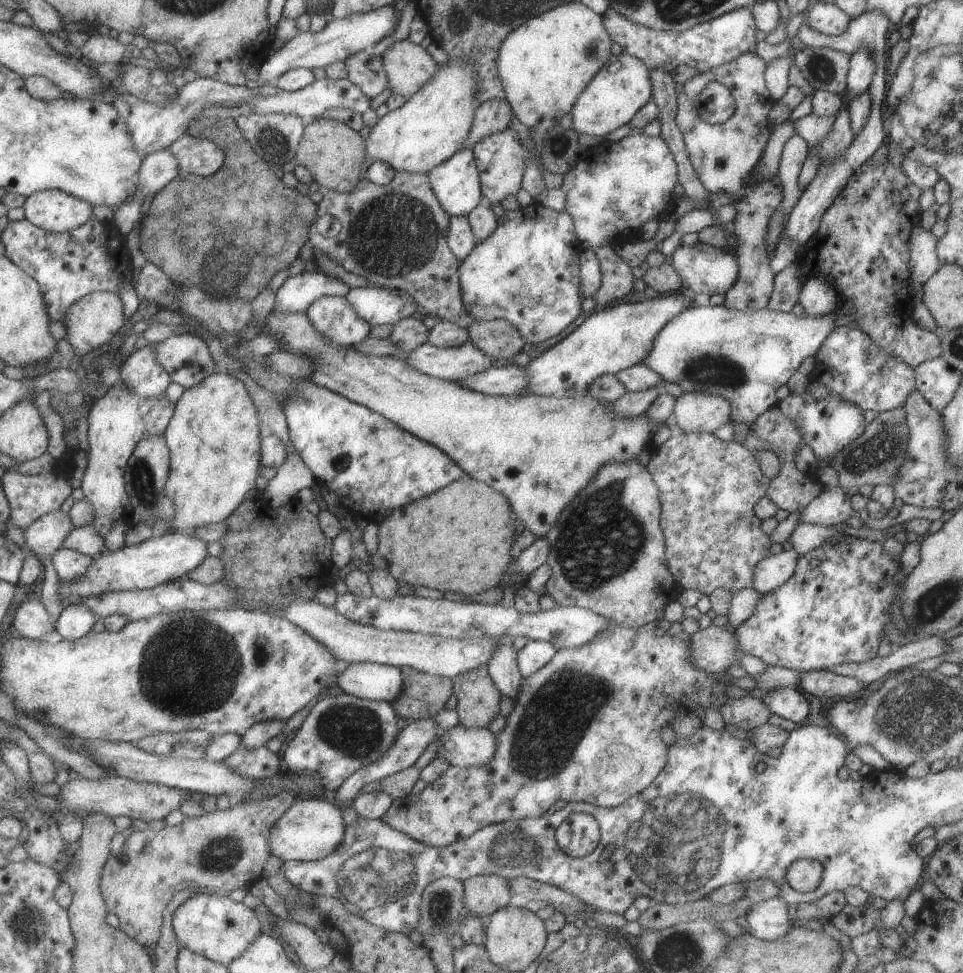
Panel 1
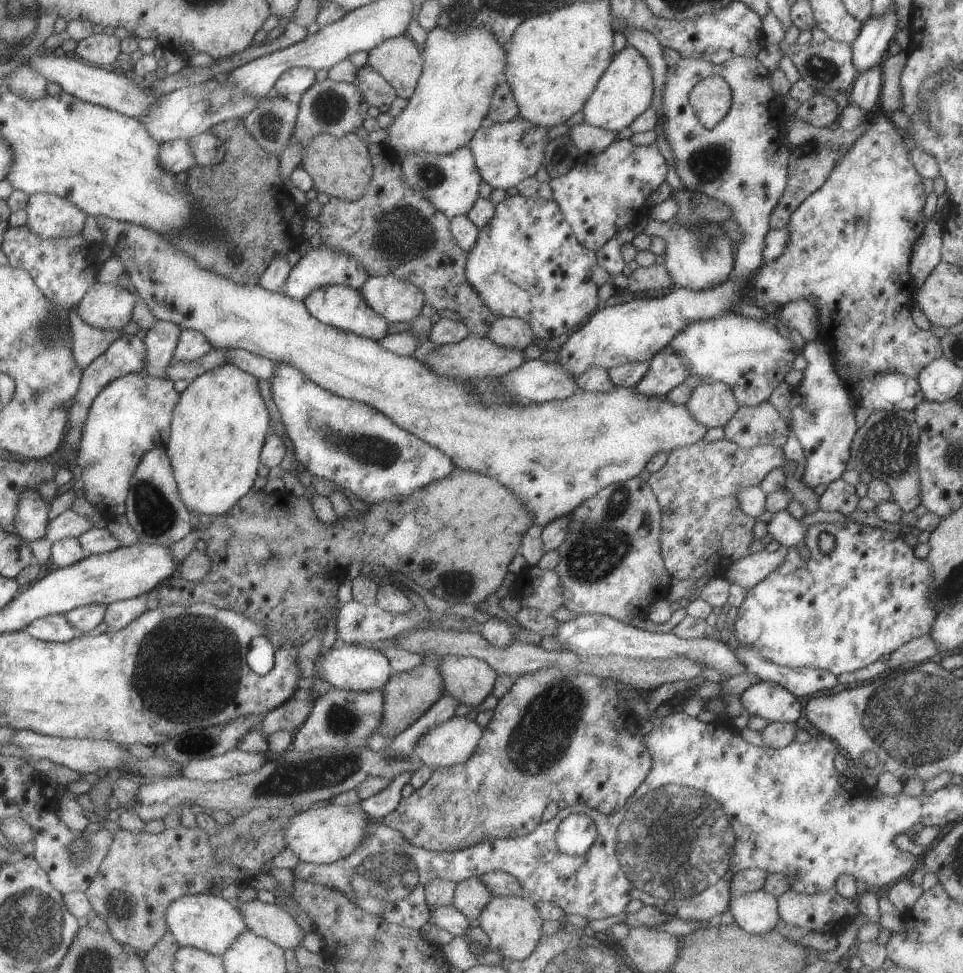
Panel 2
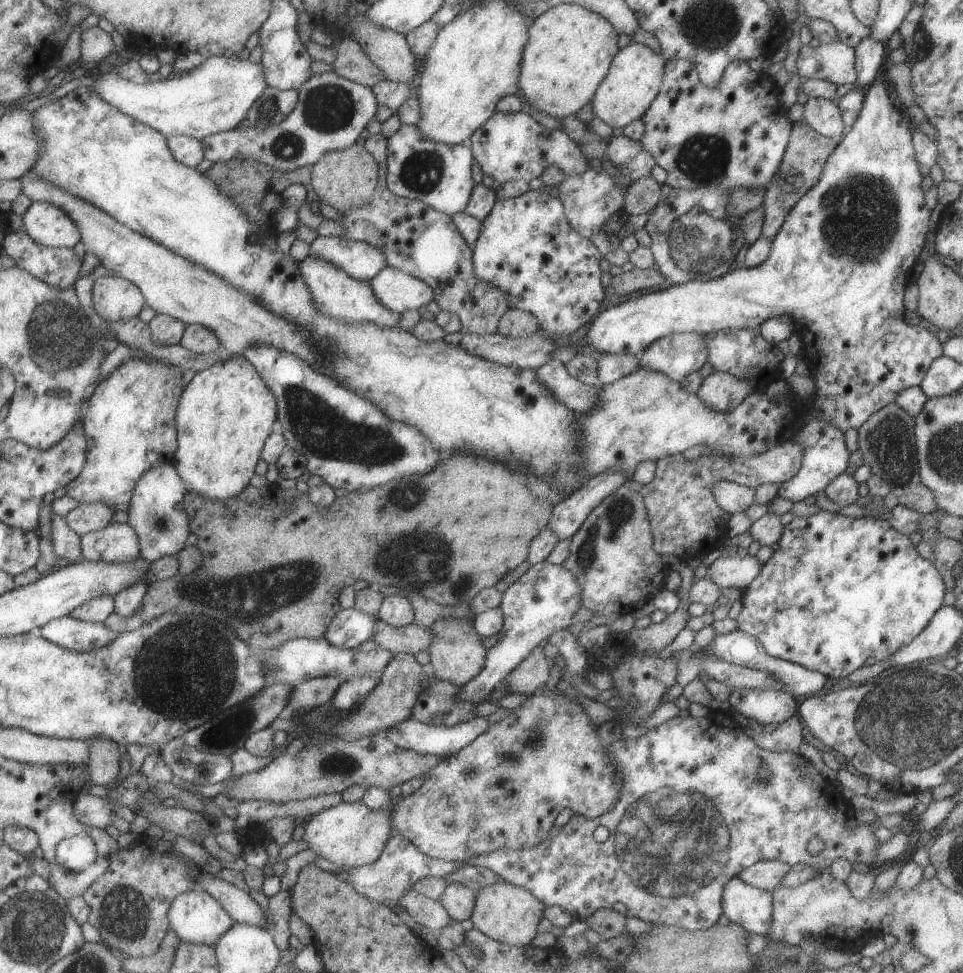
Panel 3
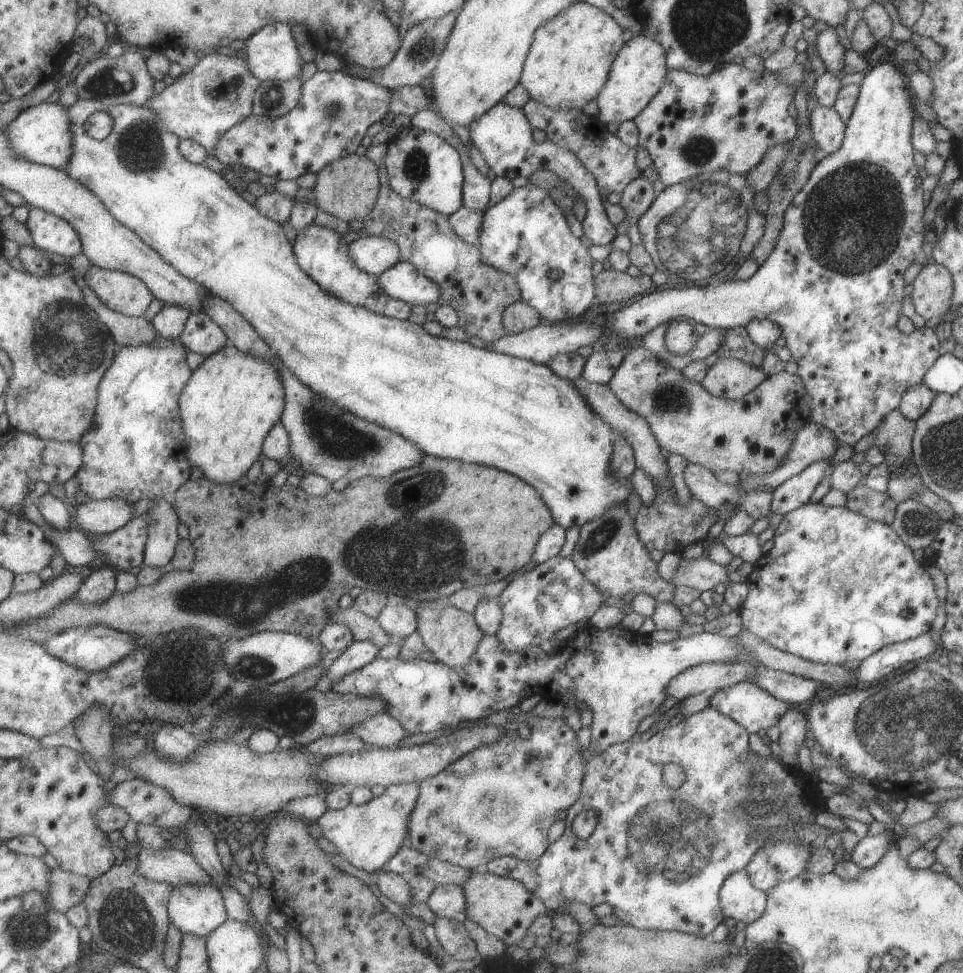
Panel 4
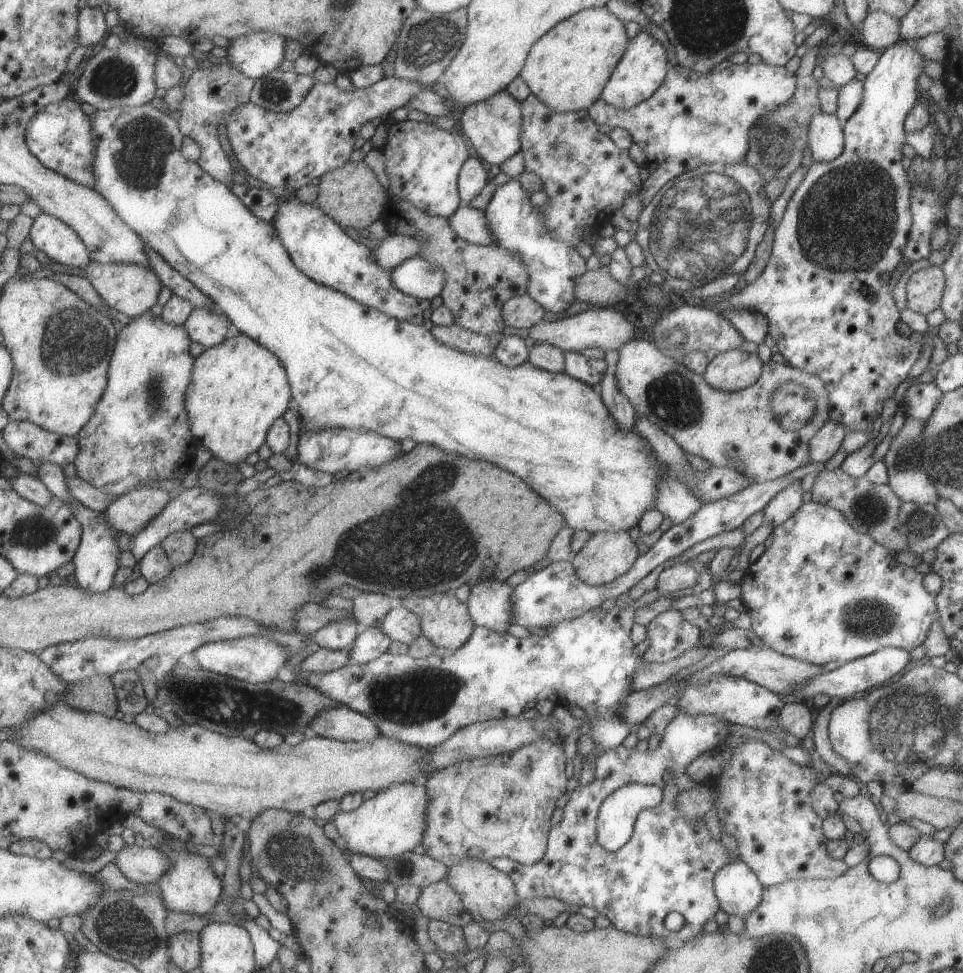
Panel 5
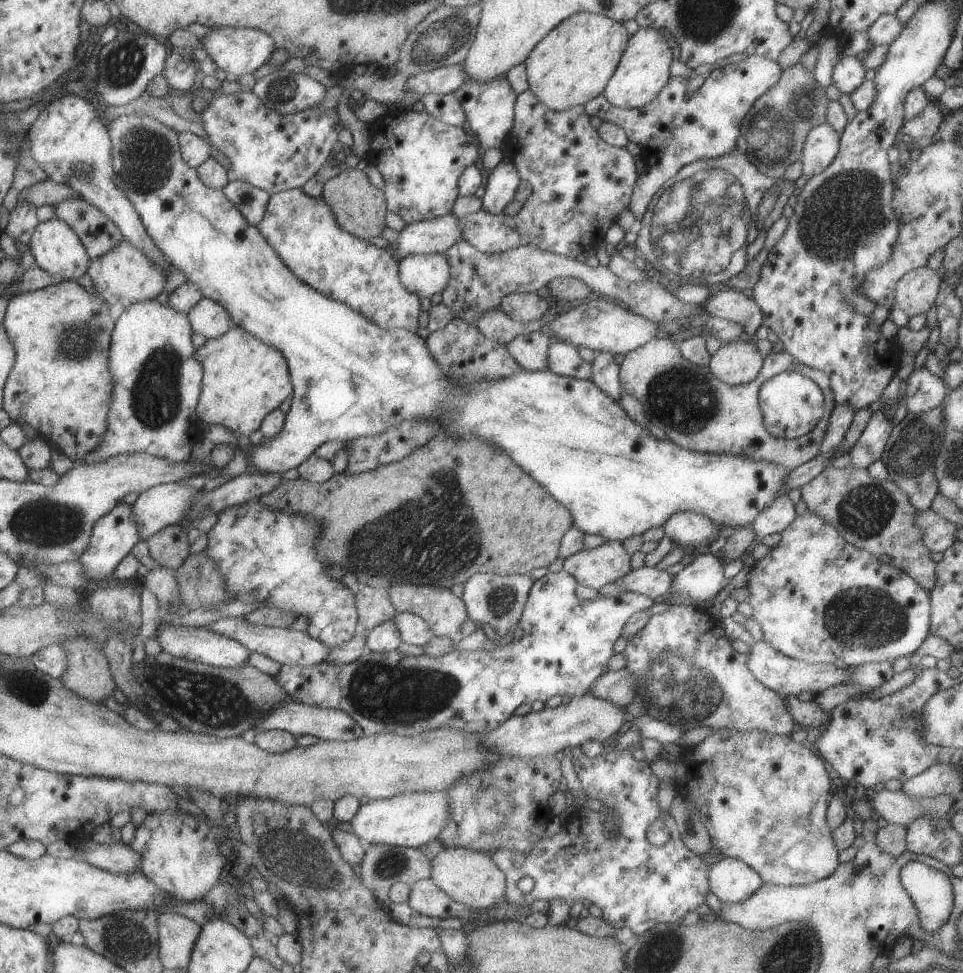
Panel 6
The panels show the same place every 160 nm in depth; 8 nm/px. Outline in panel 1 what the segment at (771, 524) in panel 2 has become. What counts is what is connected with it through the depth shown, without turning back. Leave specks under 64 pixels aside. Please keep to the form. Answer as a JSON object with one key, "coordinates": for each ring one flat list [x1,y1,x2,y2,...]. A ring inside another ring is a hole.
{"coordinates":[[801,521,797,523,789,534,788,541,791,542,792,549,798,555,802,555,818,547,821,543,825,544,827,541,839,541,839,537,843,537,845,540,849,536,843,536,841,533,833,530,832,527,814,525]]}

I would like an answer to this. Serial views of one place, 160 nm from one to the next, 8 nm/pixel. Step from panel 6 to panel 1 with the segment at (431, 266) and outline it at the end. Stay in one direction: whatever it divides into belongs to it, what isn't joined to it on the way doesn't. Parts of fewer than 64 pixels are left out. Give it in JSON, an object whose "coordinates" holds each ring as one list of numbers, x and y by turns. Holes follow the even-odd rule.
{"coordinates":[[366,285,352,288,346,296,358,312,359,318,377,324,395,324,405,317,410,317,416,302,405,291]]}

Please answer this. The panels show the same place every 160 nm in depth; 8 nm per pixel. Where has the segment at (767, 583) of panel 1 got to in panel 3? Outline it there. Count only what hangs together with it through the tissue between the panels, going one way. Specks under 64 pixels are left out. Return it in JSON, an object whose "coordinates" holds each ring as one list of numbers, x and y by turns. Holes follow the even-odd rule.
{"coordinates":[[714,555,708,559,705,577,718,589,734,587,743,591,759,572,761,565,755,556,719,558]]}

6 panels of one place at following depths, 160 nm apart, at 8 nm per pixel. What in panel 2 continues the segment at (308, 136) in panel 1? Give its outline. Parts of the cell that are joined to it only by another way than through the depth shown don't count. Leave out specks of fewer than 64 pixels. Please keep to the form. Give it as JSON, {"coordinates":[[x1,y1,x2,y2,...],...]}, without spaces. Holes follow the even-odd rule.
{"coordinates":[[356,133,343,138,320,134,302,153,302,164,314,178,314,189,324,192,331,198,358,201,365,193,373,177,373,163,369,160,365,141,361,142]]}

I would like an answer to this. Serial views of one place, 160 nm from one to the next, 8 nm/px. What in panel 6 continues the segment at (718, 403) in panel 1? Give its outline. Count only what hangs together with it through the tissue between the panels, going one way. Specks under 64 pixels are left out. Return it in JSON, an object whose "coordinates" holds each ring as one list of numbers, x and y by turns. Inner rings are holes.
{"coordinates":[[744,338,719,345,708,367,719,381,728,385,747,384,760,371,764,356]]}

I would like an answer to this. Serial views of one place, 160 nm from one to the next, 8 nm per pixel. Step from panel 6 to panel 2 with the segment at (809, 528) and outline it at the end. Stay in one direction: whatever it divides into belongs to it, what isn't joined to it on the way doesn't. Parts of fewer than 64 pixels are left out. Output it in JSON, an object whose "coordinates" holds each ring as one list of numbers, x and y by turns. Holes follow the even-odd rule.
{"coordinates":[[855,521,839,522,822,522,813,523,806,526,806,533,804,534,804,545,807,546,809,557,806,560,801,560,797,555,797,548,789,547,781,564,778,564,767,576,754,584,750,589,746,590,746,597,744,601,737,607,736,620,734,621,734,637,739,645,747,645,756,650,761,657,766,658,768,661,774,662,776,665,783,665,786,667,807,667,809,669,823,669,836,677,842,672,853,672,859,670,875,662,879,656,883,654,890,654,896,648,903,646,906,642,922,637,930,633,930,627,934,623,936,617,935,607,928,599,930,592,930,585,932,584,932,568,928,565,925,559,916,558,913,555,914,548,908,546,903,541,903,533,892,533,882,530,878,527,869,527,869,525,862,525],[825,532,829,536,833,536,835,546,831,552,823,553,819,549,817,543,817,536]]}

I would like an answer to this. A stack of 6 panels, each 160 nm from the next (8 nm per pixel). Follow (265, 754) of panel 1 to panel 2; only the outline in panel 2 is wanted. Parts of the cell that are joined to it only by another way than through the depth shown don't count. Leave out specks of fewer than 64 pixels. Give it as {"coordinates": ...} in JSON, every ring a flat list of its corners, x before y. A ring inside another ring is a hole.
{"coordinates":[[237,748,218,757,182,764,181,776,198,781,226,781,258,771,268,760,267,755]]}

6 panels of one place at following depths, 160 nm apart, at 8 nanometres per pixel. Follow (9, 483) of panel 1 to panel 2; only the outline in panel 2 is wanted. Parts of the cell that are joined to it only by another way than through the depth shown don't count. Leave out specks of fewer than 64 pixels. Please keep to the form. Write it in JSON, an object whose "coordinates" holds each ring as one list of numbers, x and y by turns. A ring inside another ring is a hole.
{"coordinates":[[39,490,23,491,16,518,17,534,28,541,42,539,48,531,50,512,51,506]]}

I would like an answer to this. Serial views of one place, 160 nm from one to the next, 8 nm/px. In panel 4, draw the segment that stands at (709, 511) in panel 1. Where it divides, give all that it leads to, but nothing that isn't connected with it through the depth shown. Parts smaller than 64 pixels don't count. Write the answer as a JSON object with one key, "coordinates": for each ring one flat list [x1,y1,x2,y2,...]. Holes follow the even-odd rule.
{"coordinates":[[807,423,797,432,792,445,784,454,783,462,775,470,767,473,751,474,743,471,739,474,741,488,752,490,757,486,774,489,790,476,799,474,804,468,817,461,831,459,837,447,836,436,824,426],[672,487,671,491,668,489,657,491,651,506,644,507,641,504,634,519,634,529,638,539,648,551,655,549,664,553,679,553,686,544,702,538,716,520,717,516,713,510,692,496,683,508,679,507]]}

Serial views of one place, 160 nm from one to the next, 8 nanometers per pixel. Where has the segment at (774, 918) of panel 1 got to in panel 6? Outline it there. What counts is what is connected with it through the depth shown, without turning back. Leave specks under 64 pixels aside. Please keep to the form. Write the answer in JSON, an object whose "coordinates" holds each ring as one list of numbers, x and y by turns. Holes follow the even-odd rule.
{"coordinates":[[723,857,708,866,708,890,721,903,738,903,746,900,761,886,759,874,742,860]]}

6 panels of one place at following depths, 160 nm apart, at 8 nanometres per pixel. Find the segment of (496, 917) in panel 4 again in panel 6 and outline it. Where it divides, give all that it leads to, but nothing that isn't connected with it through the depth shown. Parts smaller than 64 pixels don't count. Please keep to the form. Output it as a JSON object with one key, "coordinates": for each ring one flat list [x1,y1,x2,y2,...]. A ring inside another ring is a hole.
{"coordinates":[[442,847,434,857,430,857,430,877,447,896,464,904,471,910,481,911,492,904,505,900,504,874,497,868,491,857,483,851,465,847]]}

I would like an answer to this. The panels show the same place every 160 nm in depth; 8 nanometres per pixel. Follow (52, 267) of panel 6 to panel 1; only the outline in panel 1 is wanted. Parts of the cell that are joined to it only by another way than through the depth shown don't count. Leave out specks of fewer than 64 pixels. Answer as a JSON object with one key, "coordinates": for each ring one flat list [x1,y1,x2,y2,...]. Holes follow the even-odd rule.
{"coordinates":[[57,189,33,193,28,196,24,207,27,219,54,233,72,231,93,217,91,203]]}

